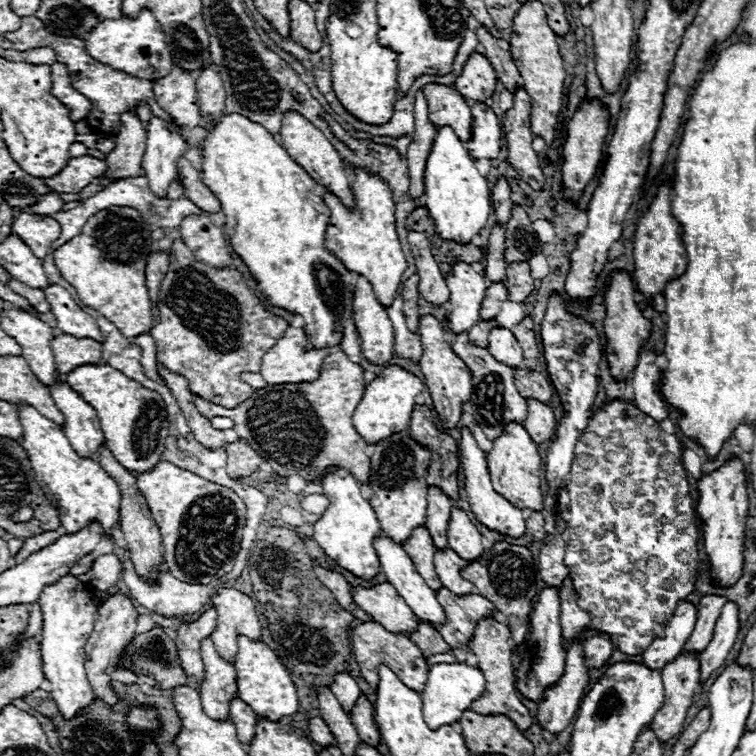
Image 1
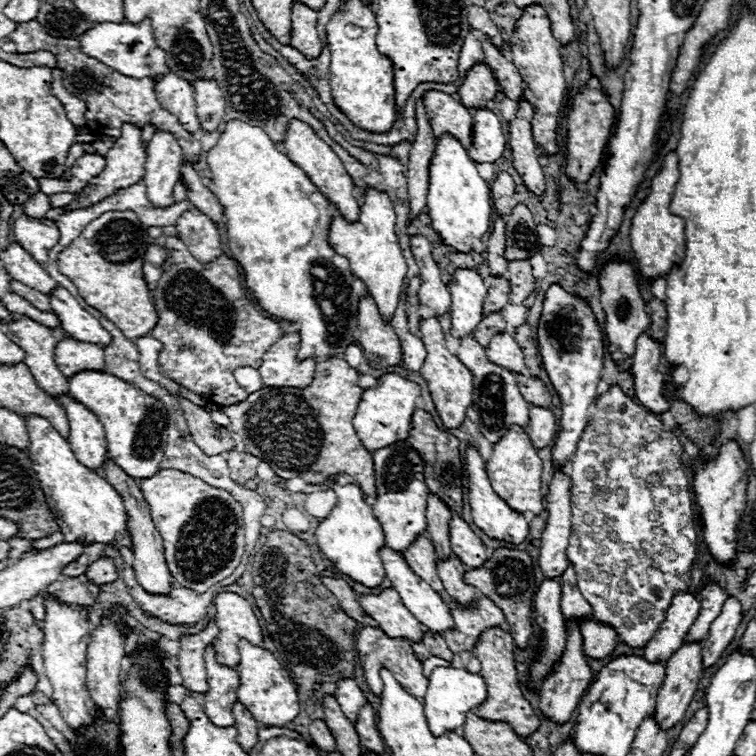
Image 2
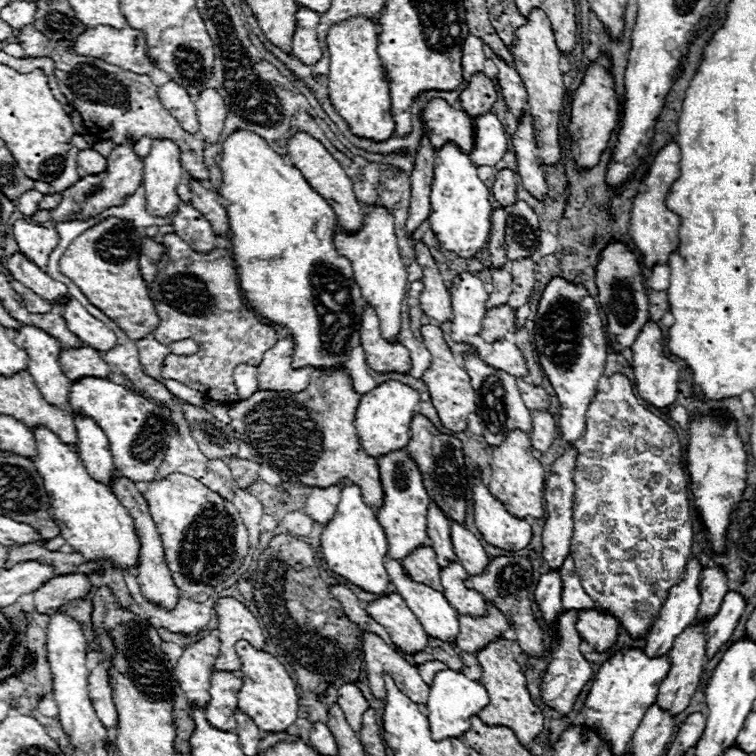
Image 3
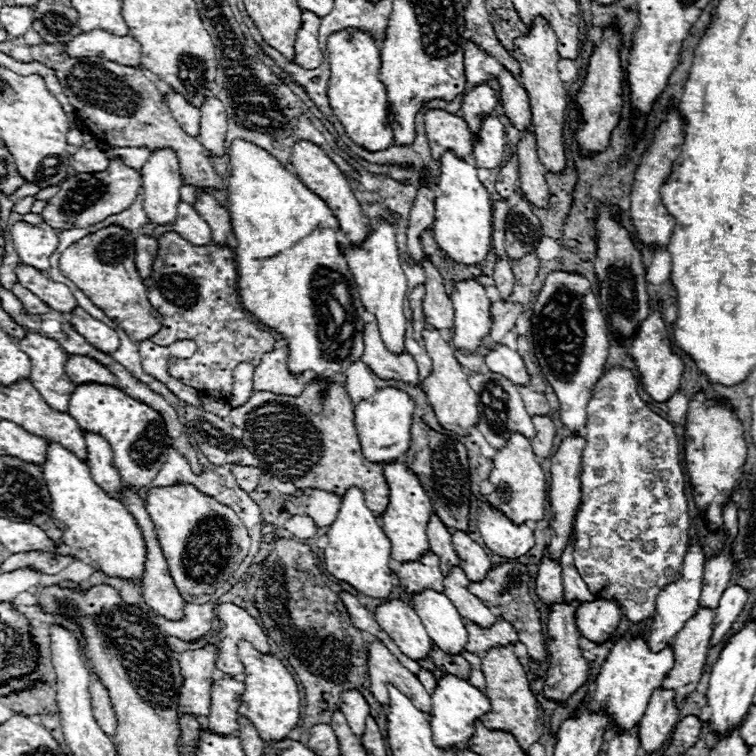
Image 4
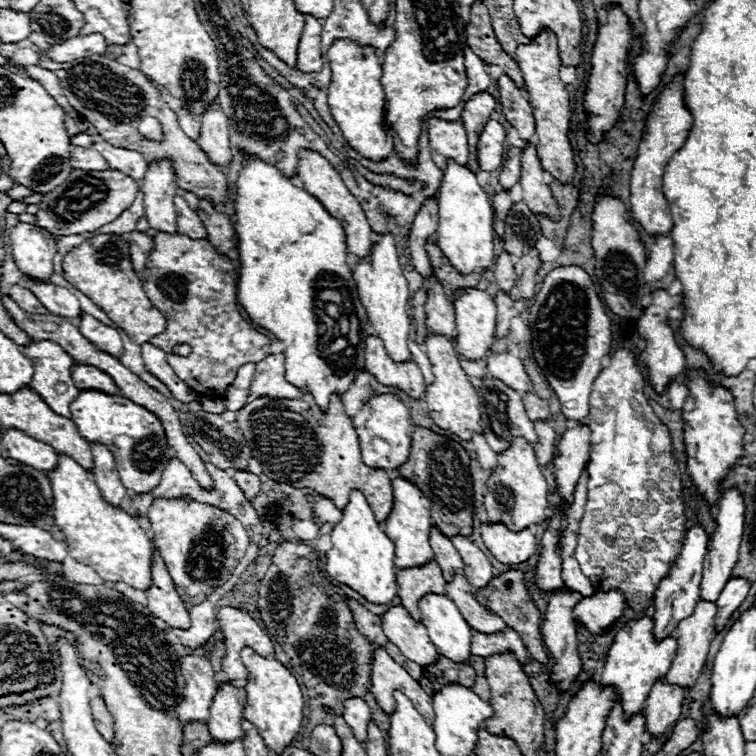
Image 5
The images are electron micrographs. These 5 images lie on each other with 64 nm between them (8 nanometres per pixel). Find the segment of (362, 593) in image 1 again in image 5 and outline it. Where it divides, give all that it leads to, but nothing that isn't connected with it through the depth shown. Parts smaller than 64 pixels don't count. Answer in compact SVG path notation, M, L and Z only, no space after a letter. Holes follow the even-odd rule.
M392 606L382 616L382 630L386 638L418 666L434 664L438 660L438 650L426 634L426 628L412 620L412 616L402 606Z

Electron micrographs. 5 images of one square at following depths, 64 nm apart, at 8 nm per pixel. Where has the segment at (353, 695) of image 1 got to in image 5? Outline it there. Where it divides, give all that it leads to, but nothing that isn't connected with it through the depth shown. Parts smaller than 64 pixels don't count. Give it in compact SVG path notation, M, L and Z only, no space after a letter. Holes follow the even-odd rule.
M350 698L344 702L344 714L342 718L346 720L346 724L350 724L354 736L358 736L358 740L366 742L366 728L370 722L370 708L366 706L366 702L362 698Z

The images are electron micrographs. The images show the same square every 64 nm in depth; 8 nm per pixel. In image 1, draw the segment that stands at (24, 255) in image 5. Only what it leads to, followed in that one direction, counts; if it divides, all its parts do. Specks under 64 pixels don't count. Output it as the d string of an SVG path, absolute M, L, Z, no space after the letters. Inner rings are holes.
M20 212L12 224L12 232L34 252L34 256L44 260L50 254L52 242L60 236L60 224L50 216Z

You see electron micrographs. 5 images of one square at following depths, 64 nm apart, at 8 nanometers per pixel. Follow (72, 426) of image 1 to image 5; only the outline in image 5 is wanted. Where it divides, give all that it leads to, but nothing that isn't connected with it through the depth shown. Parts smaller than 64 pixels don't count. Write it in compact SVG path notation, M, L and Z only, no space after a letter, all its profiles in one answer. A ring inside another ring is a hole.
M90 444L90 450L94 456L94 482L98 484L102 496L120 508L124 498L128 498L128 490L120 482L112 452L104 444Z

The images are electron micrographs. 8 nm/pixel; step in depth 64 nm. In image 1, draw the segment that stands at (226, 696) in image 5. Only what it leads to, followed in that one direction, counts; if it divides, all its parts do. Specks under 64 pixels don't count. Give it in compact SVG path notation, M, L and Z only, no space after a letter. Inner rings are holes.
M210 638L202 640L204 684L200 688L204 712L214 720L230 720L230 700L236 696L236 670L222 660Z

